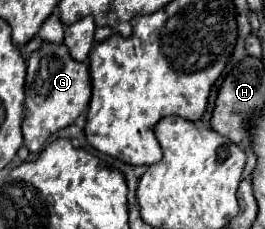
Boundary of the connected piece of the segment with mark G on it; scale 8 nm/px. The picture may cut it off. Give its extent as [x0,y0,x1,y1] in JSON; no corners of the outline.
[23,41,91,153]

